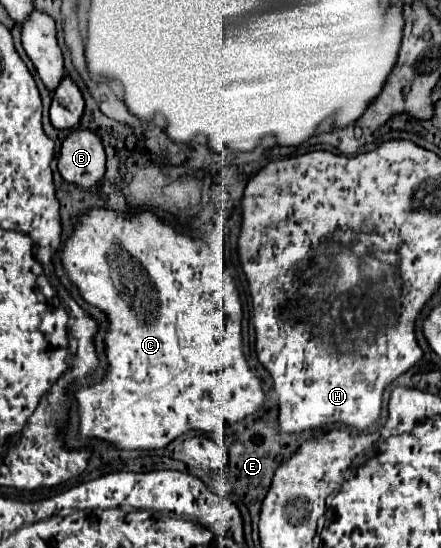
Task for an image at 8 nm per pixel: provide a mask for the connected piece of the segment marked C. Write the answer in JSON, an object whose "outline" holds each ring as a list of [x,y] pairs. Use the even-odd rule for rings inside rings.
{"outline":[[[99,208],[91,210],[81,218],[81,222],[75,226],[75,232],[67,238],[67,244],[63,248],[63,264],[65,272],[69,274],[71,282],[77,284],[81,296],[107,312],[111,320],[109,334],[105,338],[105,348],[107,348],[107,360],[109,360],[109,372],[103,382],[97,384],[81,384],[79,390],[75,392],[79,400],[79,416],[81,416],[81,436],[83,438],[101,438],[111,444],[115,444],[121,450],[149,450],[149,448],[163,448],[167,446],[173,438],[179,434],[185,434],[187,430],[203,430],[203,432],[215,432],[223,424],[233,424],[247,414],[255,414],[261,410],[265,396],[261,390],[259,378],[249,370],[245,356],[243,356],[243,344],[241,344],[241,300],[235,290],[235,284],[231,276],[225,272],[223,264],[223,254],[213,252],[209,246],[205,246],[201,240],[193,240],[189,236],[181,236],[175,228],[163,224],[153,212],[143,210],[141,214],[135,214],[133,218],[125,218],[123,214]]]}

